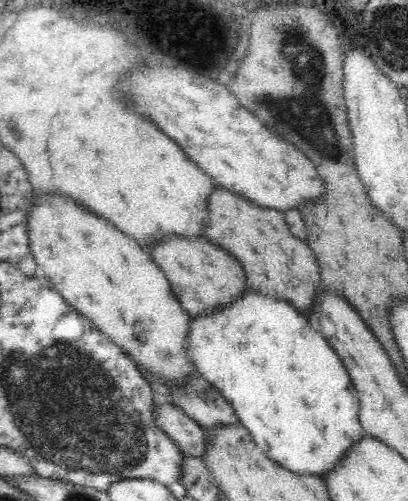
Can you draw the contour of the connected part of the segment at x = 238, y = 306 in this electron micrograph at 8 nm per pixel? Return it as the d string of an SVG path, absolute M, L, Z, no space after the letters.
M246 288L230 304L220 306L220 308L212 308L212 310L200 314L200 316L190 316L188 334L186 334L186 353L188 353L188 357L190 357L192 365L194 365L197 375L206 379L232 406L238 421L248 430L256 447L264 451L278 465L292 473L312 474L320 477L323 473L332 471L338 465L338 460L346 454L346 450L358 443L358 440L364 435L358 419L359 403L356 389L354 389L354 385L350 381L346 367L340 361L336 351L330 347L326 337L322 333L314 331L306 320L306 316L296 310L285 299L281 299L276 295L262 296L257 290Z

